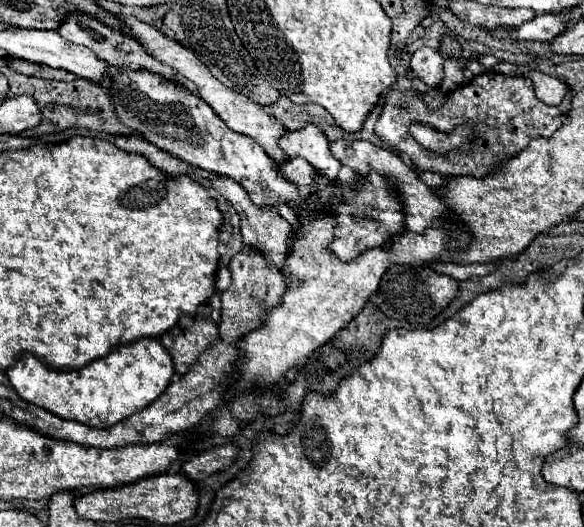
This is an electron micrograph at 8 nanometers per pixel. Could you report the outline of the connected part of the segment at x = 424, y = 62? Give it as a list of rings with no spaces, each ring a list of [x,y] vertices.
[[[421,47],[411,55],[411,69],[421,81],[435,87],[443,79],[443,61],[445,59],[437,49]]]

